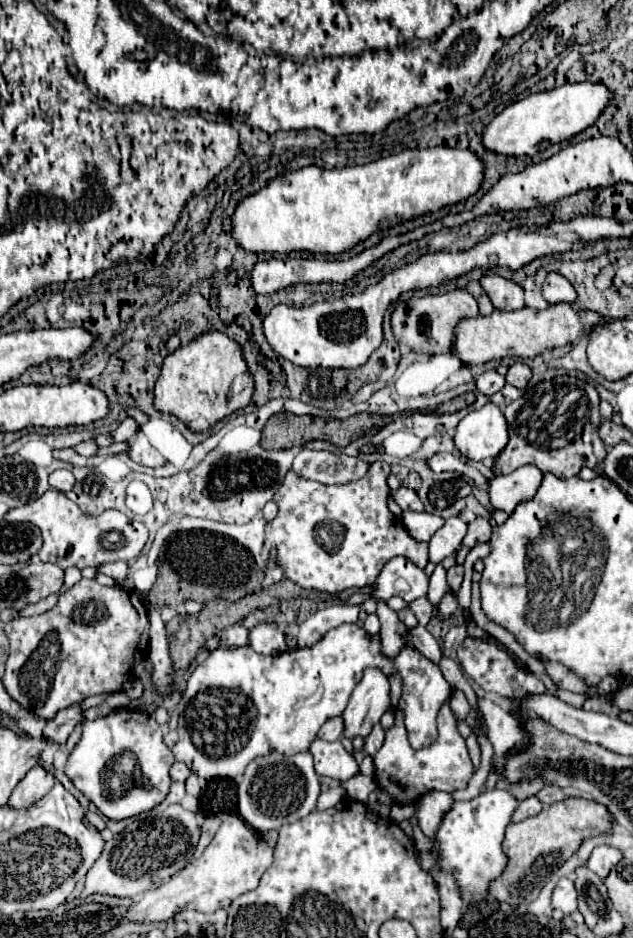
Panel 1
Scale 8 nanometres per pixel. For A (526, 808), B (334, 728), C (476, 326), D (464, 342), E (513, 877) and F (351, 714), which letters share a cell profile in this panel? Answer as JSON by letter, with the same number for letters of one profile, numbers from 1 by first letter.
{"A":1,"B":2,"C":3,"D":3,"E":4,"F":5}

